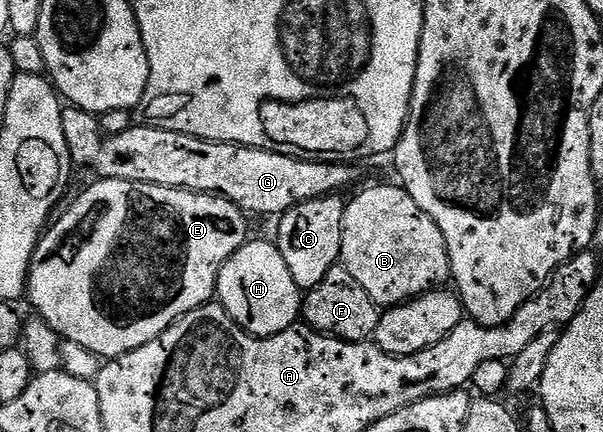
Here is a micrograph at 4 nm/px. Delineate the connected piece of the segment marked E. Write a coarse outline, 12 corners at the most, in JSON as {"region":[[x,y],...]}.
{"region":[[97,179],[26,300],[101,358],[216,296],[225,196]]}

